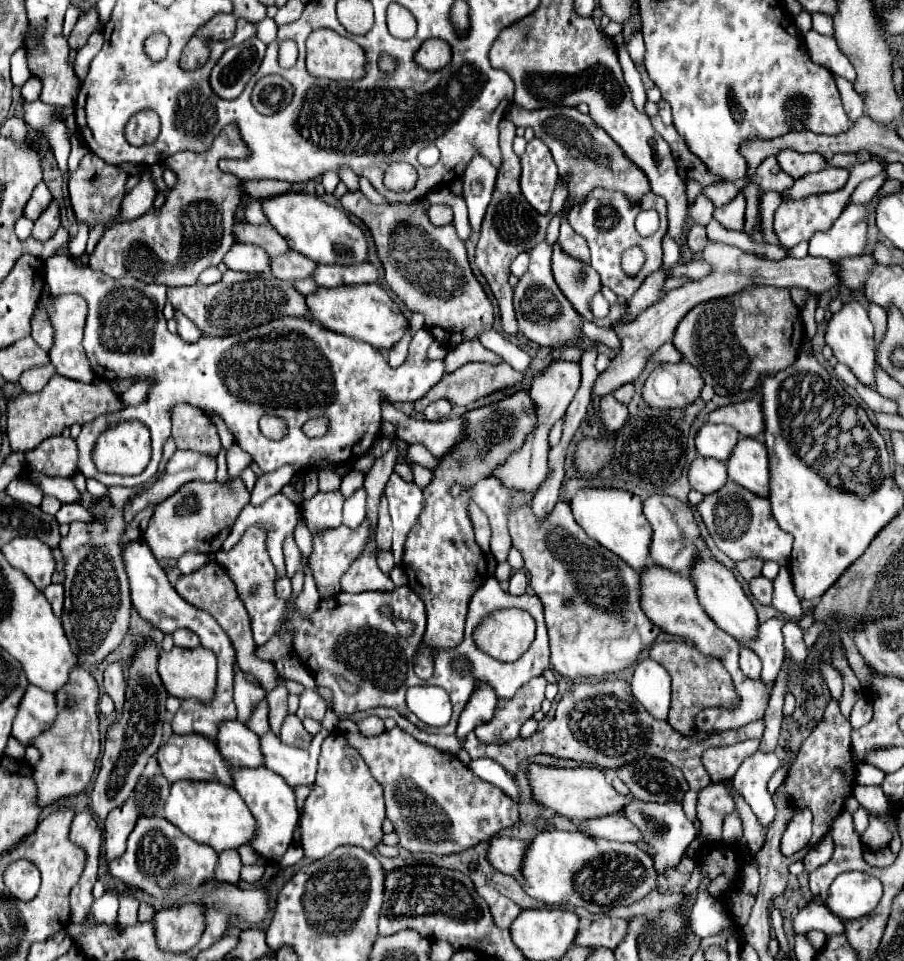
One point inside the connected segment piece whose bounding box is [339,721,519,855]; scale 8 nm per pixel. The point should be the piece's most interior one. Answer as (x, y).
(437, 805)

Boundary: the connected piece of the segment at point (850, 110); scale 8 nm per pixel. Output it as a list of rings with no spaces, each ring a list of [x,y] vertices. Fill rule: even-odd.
[[[835,77],[835,79],[837,79],[841,99],[843,99],[843,109],[851,117],[851,123],[855,123],[863,115],[863,101],[855,93],[855,89],[851,89],[851,83],[847,79],[843,79],[843,77]]]

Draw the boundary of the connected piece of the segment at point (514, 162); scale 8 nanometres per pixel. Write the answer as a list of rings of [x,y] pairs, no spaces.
[[[503,119],[501,125],[501,137],[499,137],[499,145],[503,151],[503,167],[497,175],[497,183],[495,183],[495,191],[493,191],[493,199],[487,207],[487,213],[483,217],[483,225],[481,225],[481,237],[477,243],[477,251],[475,251],[475,265],[479,267],[479,271],[483,273],[483,277],[487,279],[489,287],[498,301],[500,308],[500,316],[502,319],[502,328],[507,335],[515,335],[518,333],[518,325],[515,317],[513,305],[512,287],[509,287],[507,279],[509,279],[509,265],[511,261],[527,251],[529,247],[535,247],[537,243],[545,241],[545,231],[549,221],[561,211],[563,203],[565,203],[565,183],[557,183],[555,193],[553,193],[553,203],[551,203],[551,211],[547,211],[545,215],[533,211],[533,207],[529,207],[529,203],[525,201],[525,197],[521,195],[519,189],[519,175],[521,175],[521,163],[519,157],[513,153],[513,139],[515,139],[515,125],[509,119]]]

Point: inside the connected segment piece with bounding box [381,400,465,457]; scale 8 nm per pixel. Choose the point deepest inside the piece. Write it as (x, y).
(440, 437)

